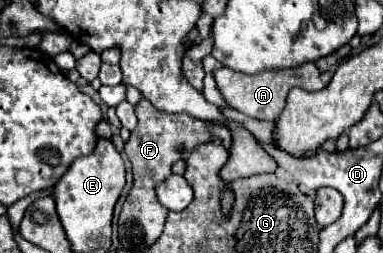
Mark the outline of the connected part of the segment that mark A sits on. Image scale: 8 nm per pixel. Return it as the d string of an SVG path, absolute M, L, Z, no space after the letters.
M303 64L303 66L295 66L295 68L285 68L285 70L269 70L269 72L259 72L259 74L243 74L243 72L237 72L233 68L227 68L227 66L221 66L213 72L215 76L215 82L217 82L217 88L223 96L223 100L243 112L245 116L251 116L251 118L257 118L257 120L275 120L279 118L283 106L285 106L285 98L289 94L291 88L303 88L303 90L309 90L309 92L315 92L315 90L321 90L325 84L321 82L321 72L315 64Z

